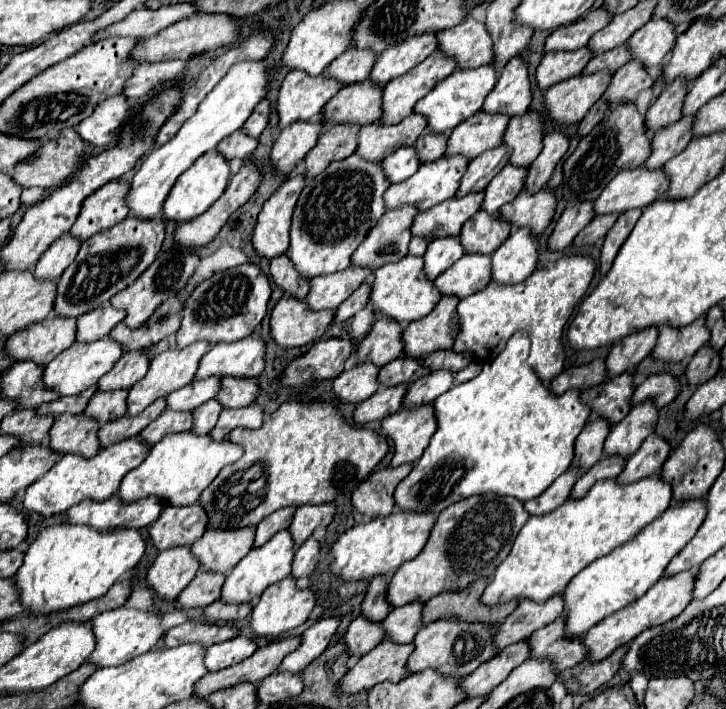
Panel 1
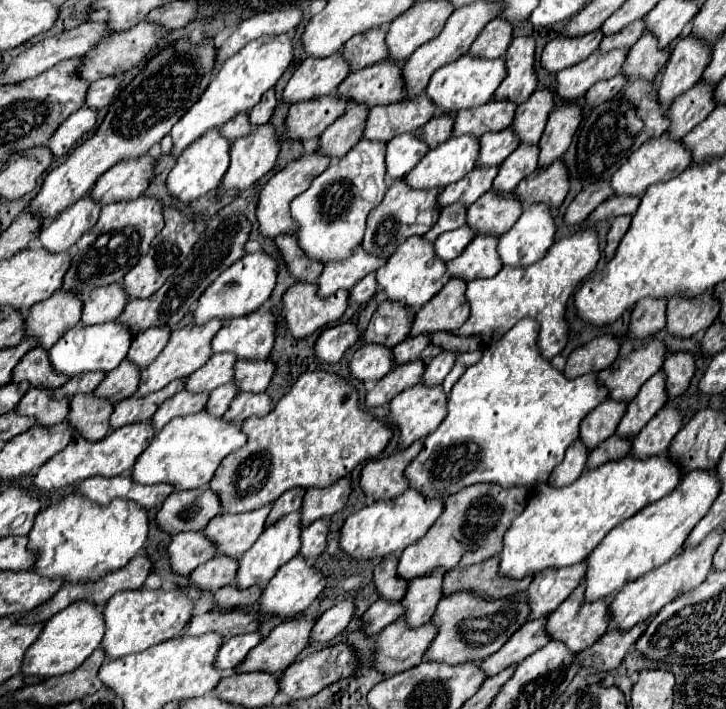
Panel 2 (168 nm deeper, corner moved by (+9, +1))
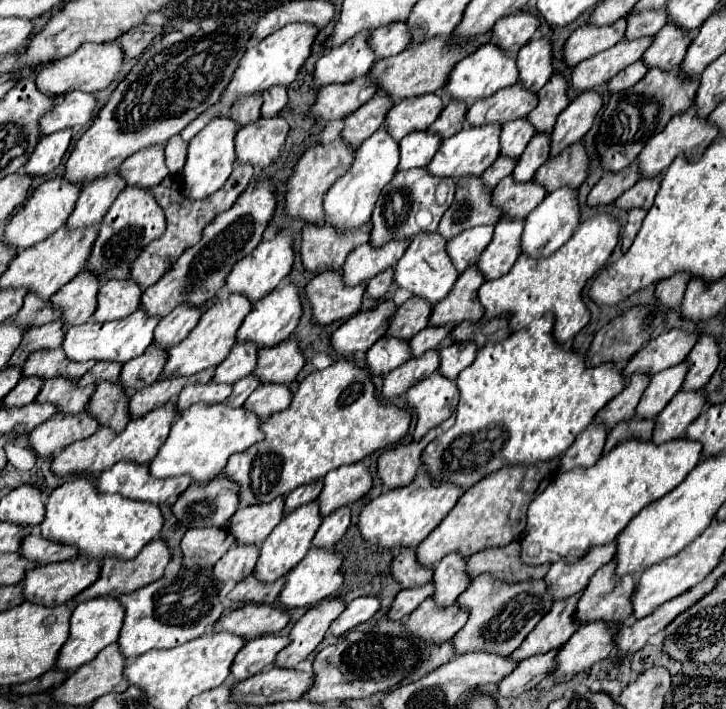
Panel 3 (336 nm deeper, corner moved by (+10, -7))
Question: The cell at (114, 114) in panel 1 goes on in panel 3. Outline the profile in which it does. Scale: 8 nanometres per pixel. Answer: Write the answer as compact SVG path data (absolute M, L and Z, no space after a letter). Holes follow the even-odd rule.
M69 129L69 131L57 131L57 135L47 135L45 139L41 139L23 167L25 173L31 177L37 177L37 175L47 175L55 171L69 147L71 137L73 137L73 131Z

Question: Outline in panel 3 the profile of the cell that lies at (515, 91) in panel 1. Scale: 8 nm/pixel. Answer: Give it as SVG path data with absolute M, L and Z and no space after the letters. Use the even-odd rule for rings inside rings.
M545 37L531 39L517 55L519 81L533 89L535 93L549 81L553 75L553 43Z

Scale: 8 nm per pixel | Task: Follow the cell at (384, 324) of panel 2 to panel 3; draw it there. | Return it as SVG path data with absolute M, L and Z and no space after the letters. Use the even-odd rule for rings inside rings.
M409 297L401 307L397 307L387 335L399 339L411 339L413 335L417 335L421 329L429 325L431 311L433 305L425 303L425 299Z

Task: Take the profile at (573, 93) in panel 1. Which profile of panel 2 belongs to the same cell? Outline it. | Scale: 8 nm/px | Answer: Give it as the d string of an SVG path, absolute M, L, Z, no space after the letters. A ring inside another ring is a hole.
M608 51L606 55L592 53L582 63L556 73L556 95L564 101L578 101L598 81L606 81L620 73L626 51Z

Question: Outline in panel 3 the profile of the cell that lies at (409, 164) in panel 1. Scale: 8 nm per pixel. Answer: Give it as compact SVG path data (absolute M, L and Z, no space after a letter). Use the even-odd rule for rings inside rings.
M427 131L411 133L399 141L401 147L401 163L399 169L413 169L413 167L427 167L433 155L441 145L439 135L431 135Z

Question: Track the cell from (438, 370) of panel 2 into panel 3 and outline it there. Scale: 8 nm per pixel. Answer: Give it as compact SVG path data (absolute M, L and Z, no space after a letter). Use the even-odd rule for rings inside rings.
M461 341L459 345L453 343L439 351L441 355L441 373L449 379L455 379L465 367L469 367L475 361L477 345L471 341Z

